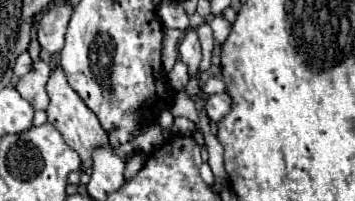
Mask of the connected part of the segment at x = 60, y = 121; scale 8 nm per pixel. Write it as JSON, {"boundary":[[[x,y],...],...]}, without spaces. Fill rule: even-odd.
{"boundary":[[[55,68],[51,72],[51,78],[47,82],[47,92],[49,92],[49,108],[47,108],[47,116],[49,122],[61,132],[63,140],[67,142],[69,148],[73,148],[79,156],[81,156],[81,172],[91,174],[91,164],[93,164],[93,148],[97,148],[97,144],[105,144],[107,142],[107,134],[101,128],[97,116],[85,106],[85,102],[79,98],[79,94],[69,86],[65,74],[61,68]]]}

